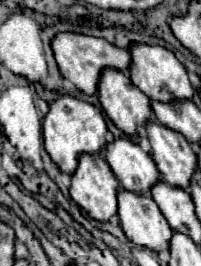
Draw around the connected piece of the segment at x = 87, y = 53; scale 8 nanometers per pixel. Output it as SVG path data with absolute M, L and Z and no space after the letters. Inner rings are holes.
M58 32L52 38L52 50L54 50L56 64L60 68L60 74L66 80L70 80L78 90L82 90L84 94L96 94L96 84L98 84L98 76L100 76L102 68L110 66L110 68L128 72L128 66L130 66L130 54L126 48L118 48L118 46L106 42L104 38L86 36L86 34L78 34L78 32Z

